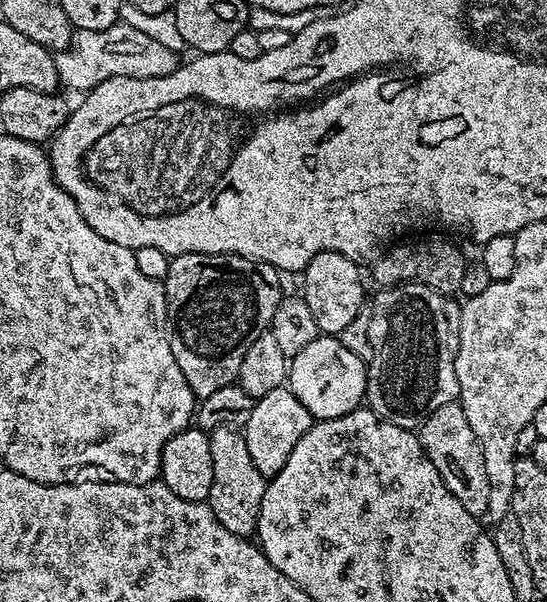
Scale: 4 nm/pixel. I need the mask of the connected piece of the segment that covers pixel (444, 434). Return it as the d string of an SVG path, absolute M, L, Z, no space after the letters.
M455 403L432 411L432 415L425 417L416 432L428 459L432 459L432 467L440 471L440 479L444 479L444 487L448 487L448 491L452 491L452 495L460 499L460 504L473 517L481 518L488 507L489 487L487 472L484 469L484 454L462 406Z

